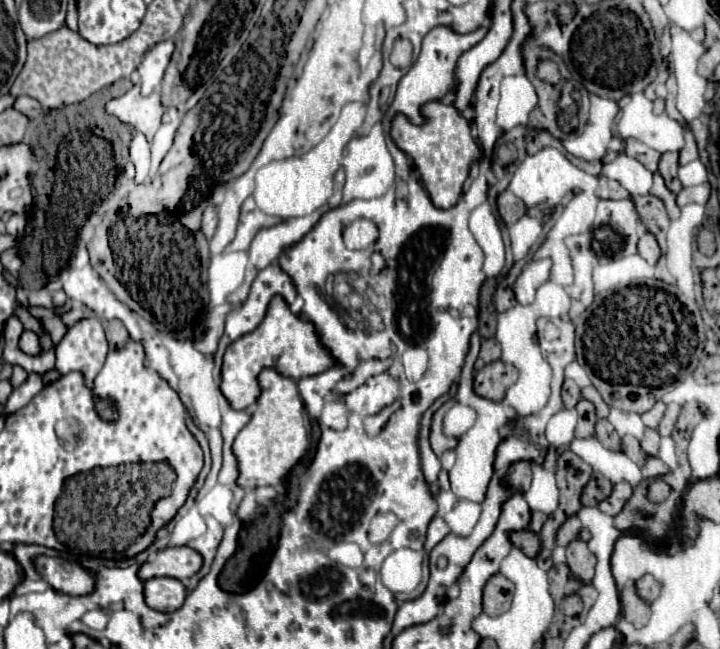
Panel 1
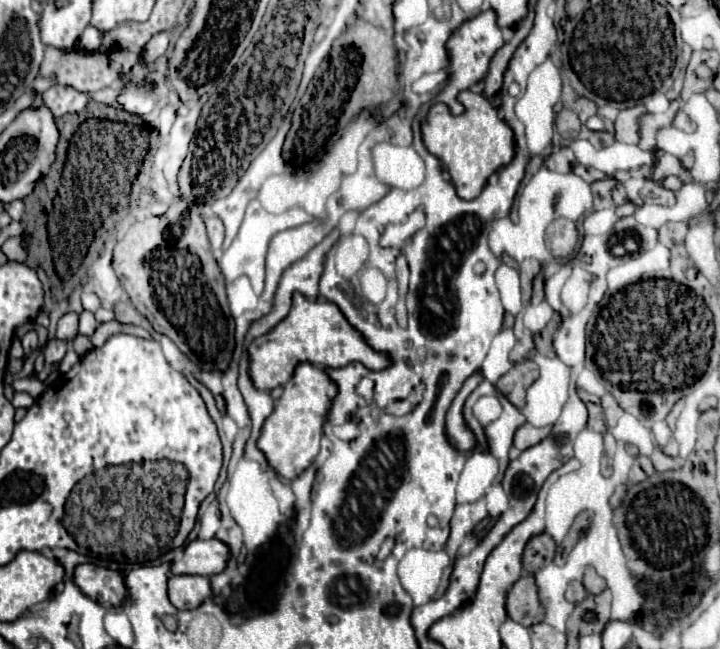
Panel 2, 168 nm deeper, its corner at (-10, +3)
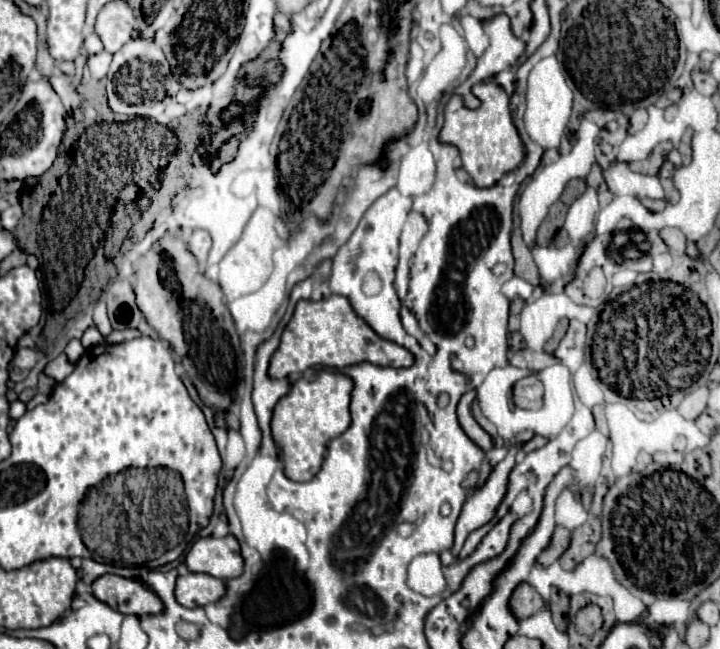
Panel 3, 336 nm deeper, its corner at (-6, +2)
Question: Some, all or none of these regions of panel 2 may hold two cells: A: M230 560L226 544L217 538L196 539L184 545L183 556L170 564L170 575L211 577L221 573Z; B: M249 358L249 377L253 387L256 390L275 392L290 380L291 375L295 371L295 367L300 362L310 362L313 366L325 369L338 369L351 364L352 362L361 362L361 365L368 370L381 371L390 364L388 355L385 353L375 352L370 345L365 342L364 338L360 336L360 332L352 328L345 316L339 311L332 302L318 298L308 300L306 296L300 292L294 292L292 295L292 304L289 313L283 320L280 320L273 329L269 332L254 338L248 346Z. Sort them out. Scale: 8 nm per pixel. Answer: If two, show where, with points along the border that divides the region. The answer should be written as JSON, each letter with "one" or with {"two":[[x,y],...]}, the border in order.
{"A":"one","B":"one"}

